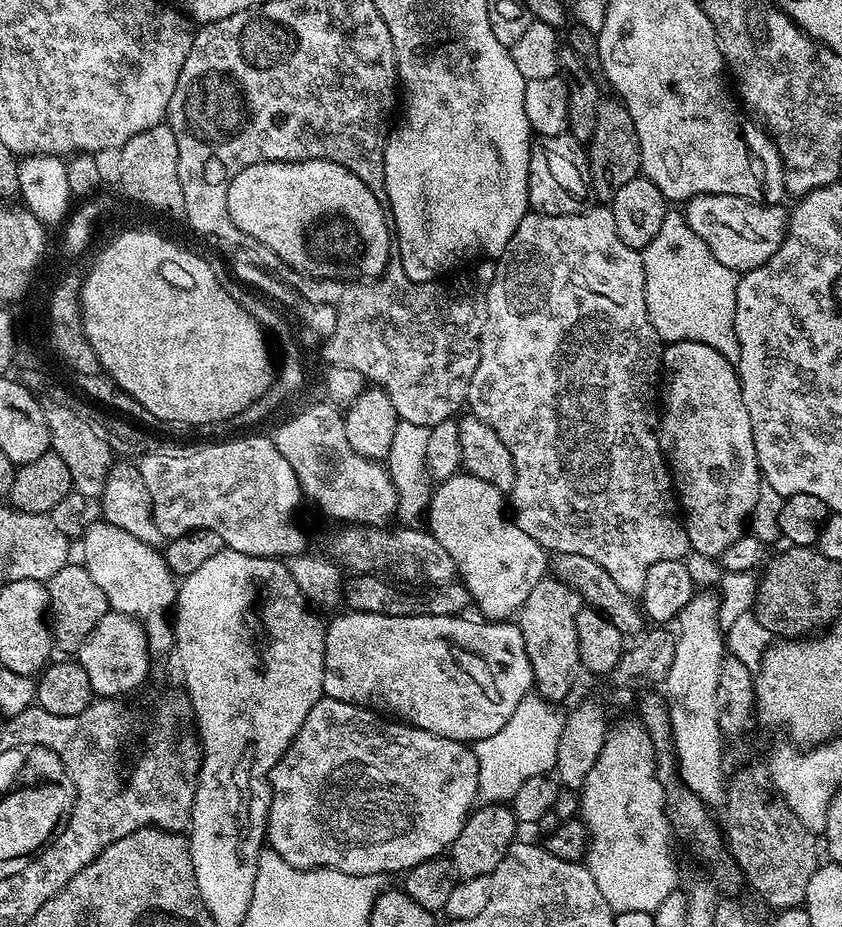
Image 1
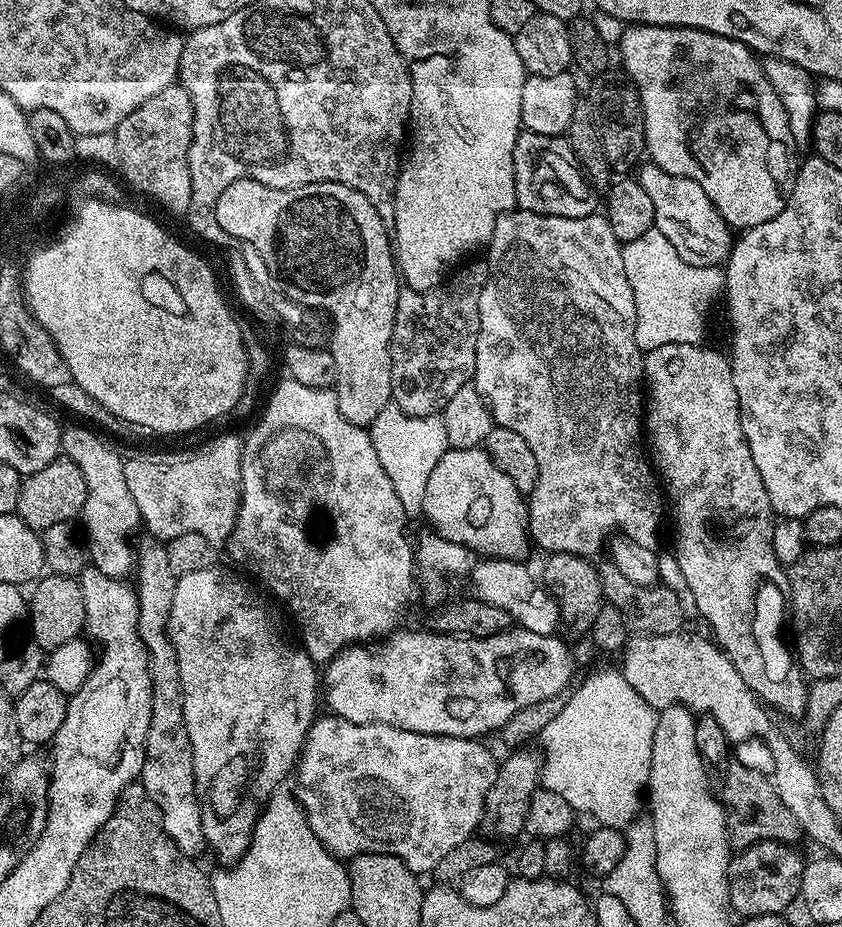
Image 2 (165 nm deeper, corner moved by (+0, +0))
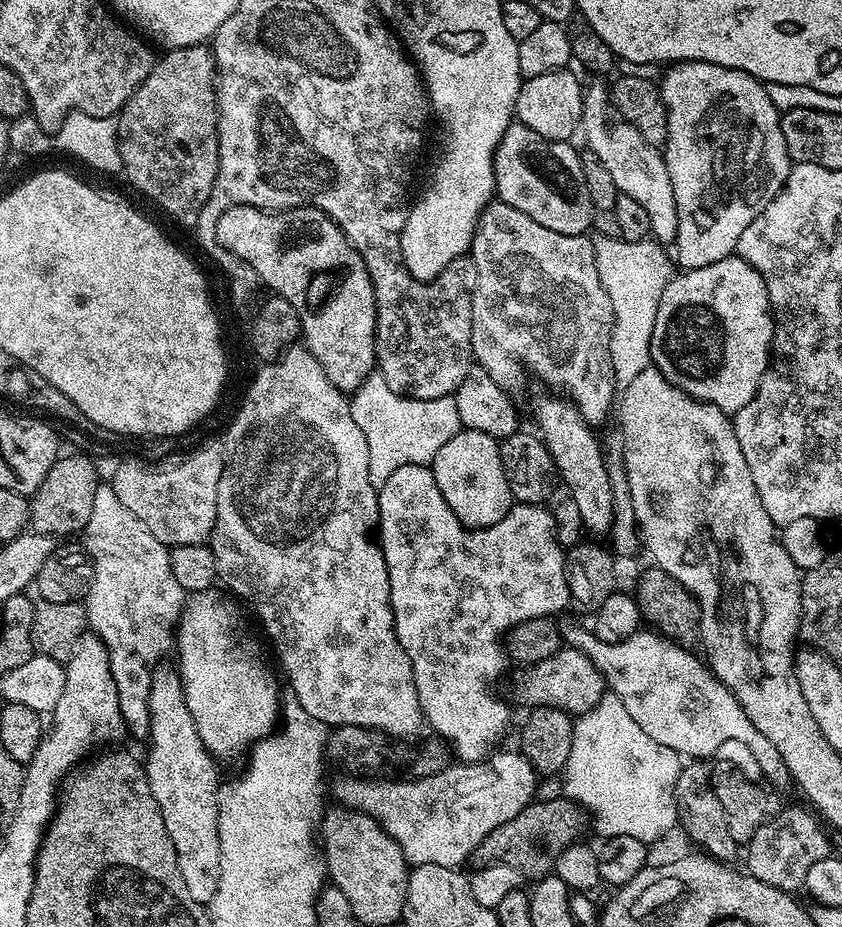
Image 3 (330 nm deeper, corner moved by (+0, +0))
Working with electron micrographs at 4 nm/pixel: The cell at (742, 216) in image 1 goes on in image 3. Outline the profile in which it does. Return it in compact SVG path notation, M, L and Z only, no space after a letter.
M588 84L584 90L584 113L580 119L582 137L587 151L598 154L602 166L614 177L617 193L635 198L650 217L650 233L661 245L675 241L678 230L678 206L674 202L674 186L670 186L670 174L666 170L661 149L650 146L646 138L632 124L608 124L610 92L600 84Z

